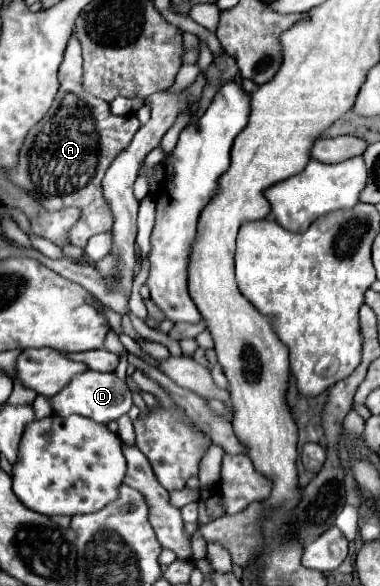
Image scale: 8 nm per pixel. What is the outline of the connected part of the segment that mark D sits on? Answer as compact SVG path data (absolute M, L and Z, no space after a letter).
M86 370L78 376L74 376L72 382L62 392L52 396L54 414L58 414L58 416L80 414L80 416L92 418L94 422L100 422L100 424L108 424L112 420L118 420L120 416L128 414L132 406L134 406L132 392L126 386L126 382L120 380L116 374L102 374L96 370Z

